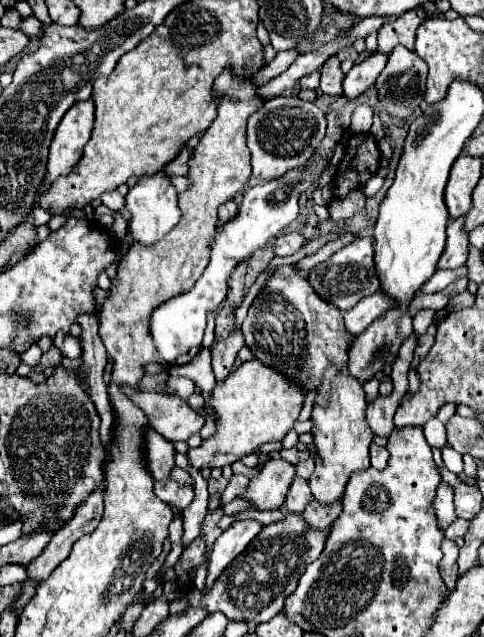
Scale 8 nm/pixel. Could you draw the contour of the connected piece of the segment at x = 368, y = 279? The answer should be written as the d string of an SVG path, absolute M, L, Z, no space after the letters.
M355 238L351 244L347 244L341 250L337 250L325 262L317 264L309 272L307 282L313 286L313 290L325 302L333 304L341 312L353 308L361 298L379 292L381 284L379 284L379 278L377 278L377 272L375 272L375 264L373 264L373 238Z

